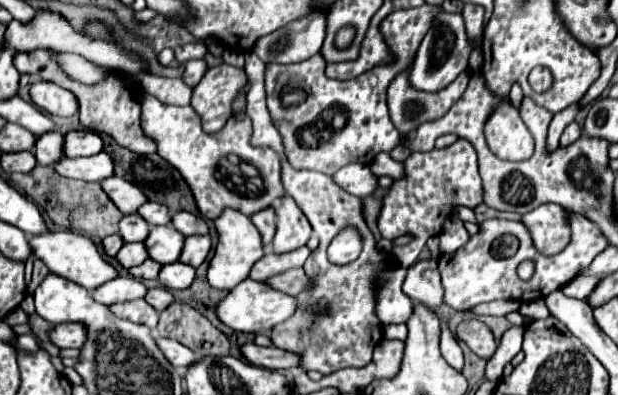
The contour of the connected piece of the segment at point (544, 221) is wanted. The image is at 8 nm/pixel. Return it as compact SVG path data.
M545 203L521 217L535 247L543 255L553 255L565 249L569 241L569 227L565 223L565 209L555 203Z

